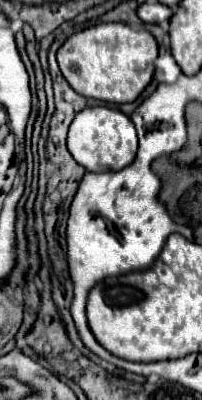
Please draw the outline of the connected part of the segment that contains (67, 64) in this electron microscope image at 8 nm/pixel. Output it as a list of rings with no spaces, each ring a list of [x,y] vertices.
[[[101,23],[71,35],[57,53],[63,77],[69,85],[87,99],[97,99],[113,105],[133,103],[151,83],[159,47],[149,31],[131,29],[125,23]]]

